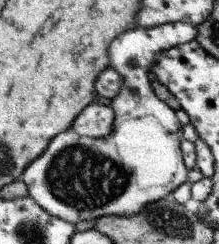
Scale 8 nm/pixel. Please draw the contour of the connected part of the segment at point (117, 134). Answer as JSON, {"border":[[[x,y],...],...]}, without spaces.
{"border":[[[175,22],[152,28],[136,26],[114,38],[108,48],[109,66],[121,76],[122,82],[118,94],[111,100],[110,108],[114,116],[110,134],[93,139],[76,132],[60,132],[51,138],[48,146],[26,165],[18,178],[26,185],[27,196],[48,214],[75,225],[80,220],[96,220],[106,215],[127,217],[138,214],[144,205],[152,204],[182,183],[188,183],[188,169],[179,149],[180,139],[183,138],[181,125],[174,111],[152,92],[148,73],[155,54],[193,41],[196,35],[197,28],[192,23]]]}

